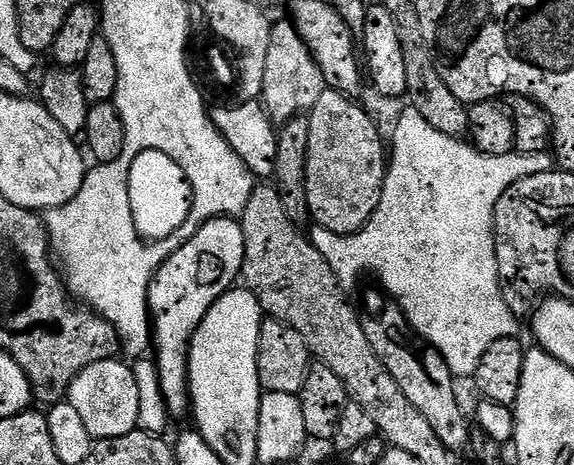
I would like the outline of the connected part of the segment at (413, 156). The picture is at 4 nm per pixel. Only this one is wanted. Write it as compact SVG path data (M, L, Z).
M405 108L405 111L398 116L397 127L393 130L391 155L388 159L385 172L385 186L381 189L379 208L375 208L371 220L362 230L354 234L333 234L327 228L314 225L312 227L313 234L311 230L311 241L315 244L315 248L319 248L319 256L323 256L323 260L327 260L327 264L331 264L331 272L335 272L335 276L340 280L342 286L352 288L364 276L365 270L369 274L374 274L381 281L379 283L380 289L400 304L401 311L407 316L407 320L413 325L414 330L422 338L427 339L429 345L435 347L441 353L443 360L447 364L447 368L453 373L454 379L472 379L479 368L479 360L483 360L483 352L487 352L487 348L491 348L491 344L495 344L495 340L511 338L518 333L518 315L513 314L511 308L507 308L507 300L503 300L501 281L499 280L497 237L493 231L495 204L499 204L499 196L503 196L503 192L507 192L507 188L511 188L511 184L519 184L519 180L527 180L527 176L535 176L539 172L547 172L548 170L554 169L554 166L555 158L549 150L544 150L543 152L527 152L526 154L514 152L507 156L487 156L486 154L480 154L468 141L447 136L443 132L439 132L439 128L431 128L431 124L427 124L427 120L423 120L423 116L419 116L417 110Z

